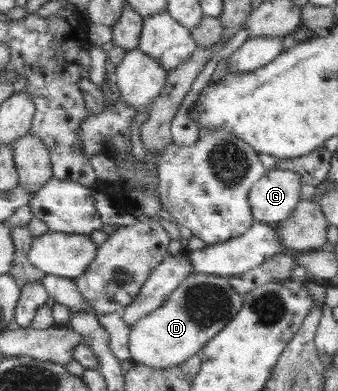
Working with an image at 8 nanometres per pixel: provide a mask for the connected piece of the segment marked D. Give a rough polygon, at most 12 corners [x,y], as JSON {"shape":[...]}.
{"shape":[[192,272],[131,327],[131,360],[178,367],[241,311],[229,278]]}

